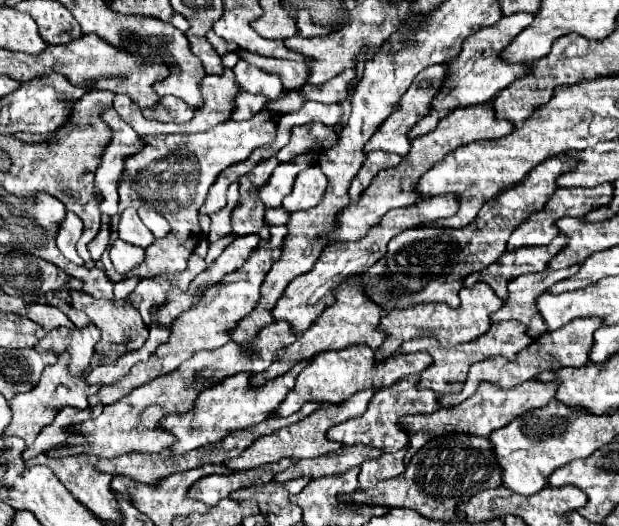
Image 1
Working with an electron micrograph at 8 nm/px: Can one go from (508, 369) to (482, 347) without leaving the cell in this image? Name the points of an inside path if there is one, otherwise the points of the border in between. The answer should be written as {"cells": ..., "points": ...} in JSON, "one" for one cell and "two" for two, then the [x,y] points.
{"cells":"two","points":[[464,384],[472,365],[494,357],[514,360],[521,350],[524,350],[529,344],[534,342],[534,339]]}

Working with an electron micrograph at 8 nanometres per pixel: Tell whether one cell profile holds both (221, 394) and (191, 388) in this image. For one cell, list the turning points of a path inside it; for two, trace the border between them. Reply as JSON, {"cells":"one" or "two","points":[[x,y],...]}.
{"cells":"two","points":[[183,415],[186,411],[191,411],[192,407],[195,407],[196,399],[199,398],[201,392],[220,384],[225,378],[240,374]]}

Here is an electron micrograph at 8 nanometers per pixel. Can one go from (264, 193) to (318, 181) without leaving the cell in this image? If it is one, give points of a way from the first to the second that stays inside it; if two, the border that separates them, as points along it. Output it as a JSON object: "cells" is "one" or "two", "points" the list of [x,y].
{"cells":"two","points":[[282,207],[283,198],[291,193],[295,178],[303,170],[307,170],[307,168],[310,168],[315,163]]}

